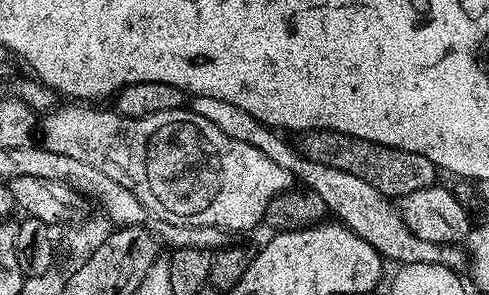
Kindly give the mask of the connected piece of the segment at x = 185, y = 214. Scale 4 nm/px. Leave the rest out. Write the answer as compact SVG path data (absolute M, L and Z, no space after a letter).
M87 103L63 104L50 110L42 118L42 148L57 151L57 155L73 155L73 159L77 159L77 163L89 163L97 171L109 175L109 179L113 179L113 183L121 183L126 189L133 191L133 195L137 195L137 199L146 207L148 214L155 221L168 221L174 225L192 225L193 227L217 227L224 231L251 229L255 224L259 225L262 222L270 201L275 196L279 196L292 188L293 178L289 171L285 171L285 167L277 167L277 163L273 163L273 159L269 159L269 155L257 151L257 147L253 147L249 143L241 143L241 139L233 139L229 135L225 135L225 131L221 131L221 127L209 123L209 119L201 119L201 115L197 115L189 107L174 109L173 111L157 111L157 115L145 115L145 119L129 119L125 115L112 111L110 108L107 108L108 110L99 109L103 107L92 107Z

